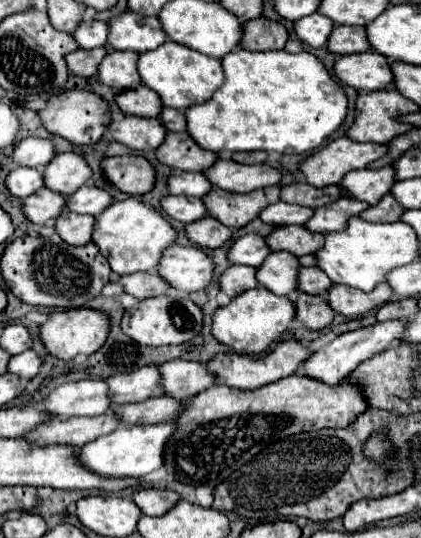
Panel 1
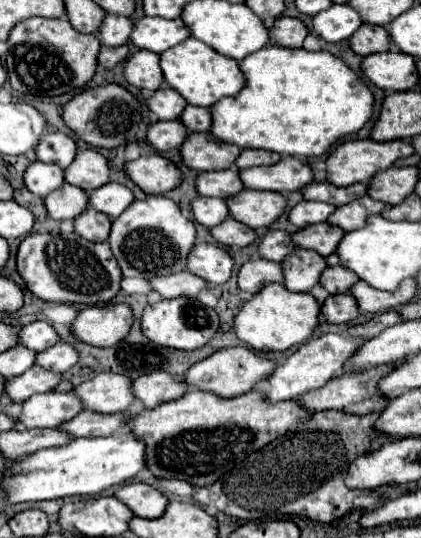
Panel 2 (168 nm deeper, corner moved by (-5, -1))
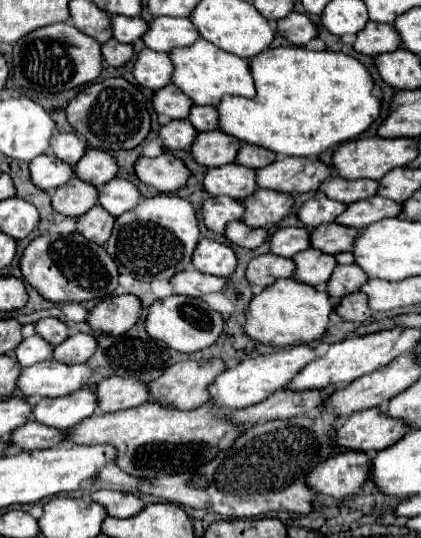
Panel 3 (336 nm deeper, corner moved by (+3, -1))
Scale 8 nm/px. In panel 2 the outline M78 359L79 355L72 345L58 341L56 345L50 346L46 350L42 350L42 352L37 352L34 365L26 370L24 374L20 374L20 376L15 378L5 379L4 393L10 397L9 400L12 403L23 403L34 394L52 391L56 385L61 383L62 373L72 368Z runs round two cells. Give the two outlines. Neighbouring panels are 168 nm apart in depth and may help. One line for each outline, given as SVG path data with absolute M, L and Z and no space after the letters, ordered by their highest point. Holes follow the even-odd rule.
M58 341L56 345L37 352L34 365L55 373L64 373L72 368L78 359L79 355L72 345Z
M32 365L24 374L15 378L5 379L4 393L12 403L23 403L32 395L52 391L61 383L62 373L45 370Z

